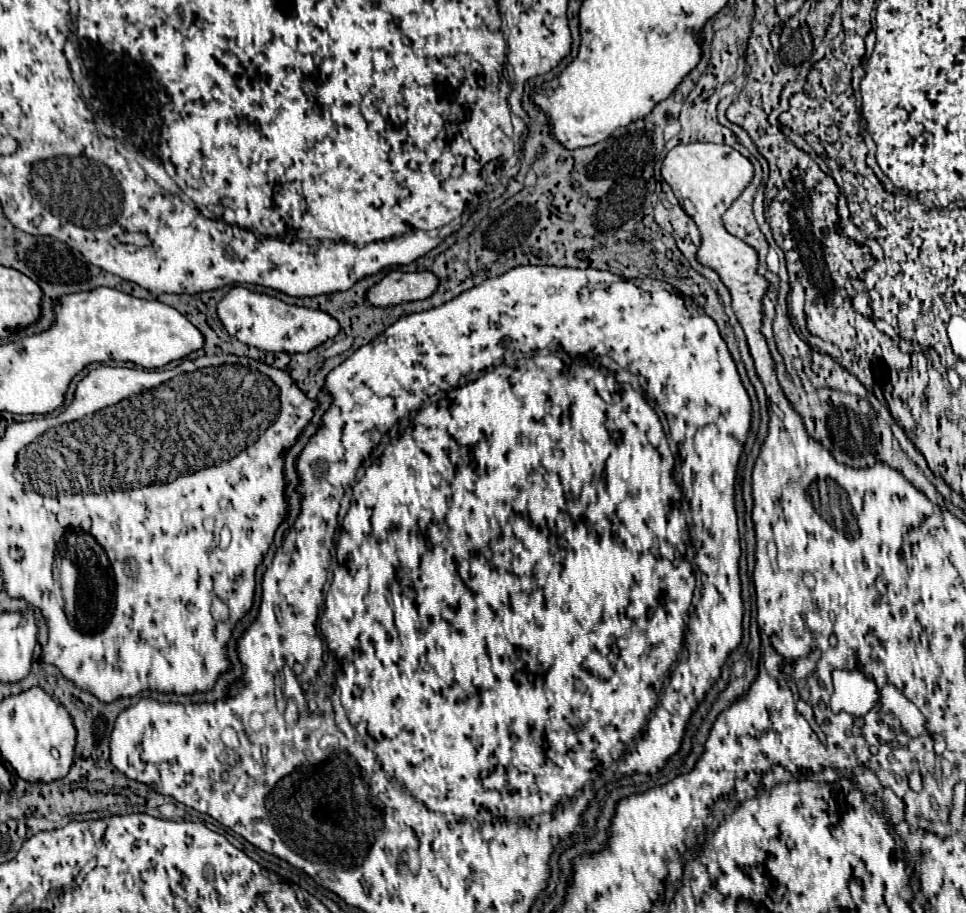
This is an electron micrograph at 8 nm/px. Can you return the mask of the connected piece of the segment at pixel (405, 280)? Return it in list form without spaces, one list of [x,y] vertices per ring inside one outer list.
[[[390,271],[382,281],[366,291],[366,299],[374,307],[392,307],[406,301],[426,299],[436,291],[438,279],[430,271],[402,273]]]

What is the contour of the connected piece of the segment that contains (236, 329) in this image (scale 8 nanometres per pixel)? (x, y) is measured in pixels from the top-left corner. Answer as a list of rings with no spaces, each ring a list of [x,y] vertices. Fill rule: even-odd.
[[[234,287],[216,305],[222,325],[234,337],[246,345],[254,345],[262,351],[284,351],[284,353],[308,353],[320,343],[332,339],[338,333],[338,321],[324,311],[314,311],[298,305],[288,305],[276,297],[252,293],[244,287]]]

